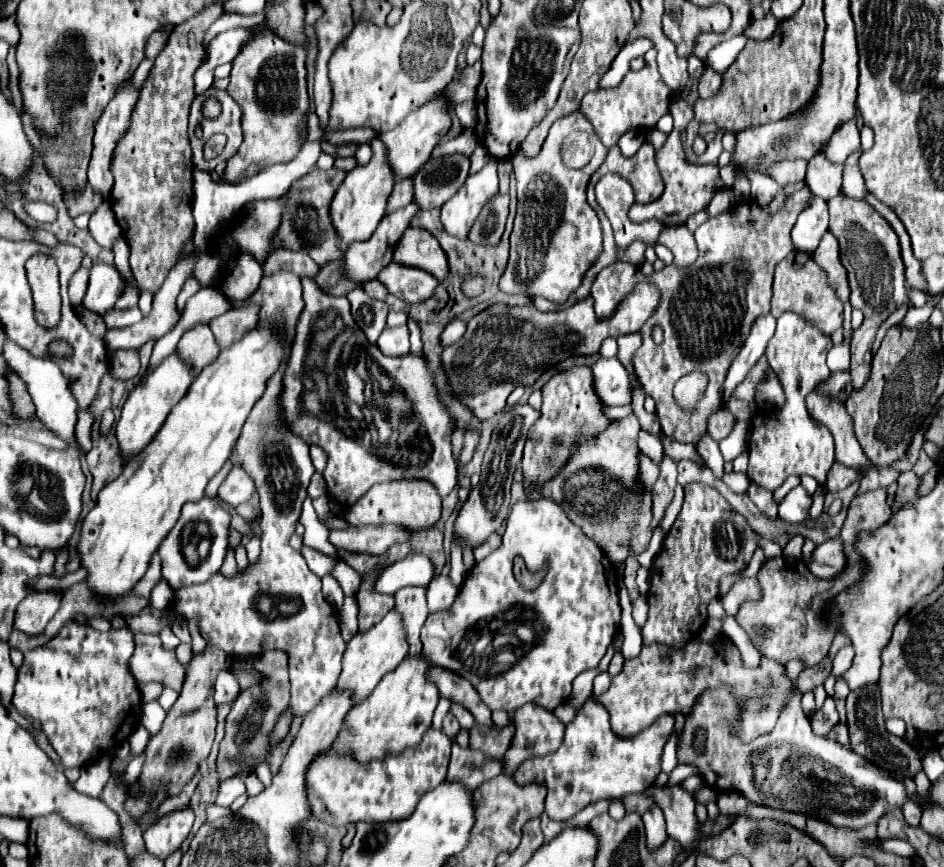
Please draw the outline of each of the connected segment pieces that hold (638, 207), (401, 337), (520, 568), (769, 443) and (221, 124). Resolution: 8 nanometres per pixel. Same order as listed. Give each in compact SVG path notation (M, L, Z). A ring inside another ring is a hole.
M676 98L670 110L672 118L674 118L674 130L672 134L666 138L664 146L660 150L656 150L656 164L658 170L662 174L662 180L666 184L664 194L650 204L634 204L630 210L630 218L634 222L642 222L642 220L650 220L656 218L660 220L664 226L678 226L684 224L688 216L700 212L716 194L716 188L720 186L720 176L718 176L718 166L694 166L688 164L684 158L684 150L682 150L682 142L680 142L680 132L690 124L690 120L694 118L692 106L684 100L684 98Z
M398 326L398 328L386 328L380 338L376 340L376 346L380 348L382 354L386 356L404 356L410 352L410 340L408 340L408 328Z
M516 558L516 562L514 562L514 574L516 574L518 582L520 582L524 588L528 588L528 590L534 590L534 588L542 582L542 578L544 578L544 574L547 574L547 570L548 566L545 565L539 572L530 572L530 570L526 568L526 564L522 558Z
M784 312L778 318L778 328L770 338L764 356L780 378L786 402L780 410L766 416L764 420L752 418L752 436L748 444L748 476L752 482L766 490L774 492L792 474L808 474L816 478L820 486L826 482L826 474L834 464L834 438L826 426L816 426L810 420L806 410L806 396L814 392L820 382L830 378L830 370L826 366L826 354L830 348L832 338L812 326L812 322L806 318L794 312Z
M210 88L210 90L202 96L202 100L200 100L200 96L194 100L192 110L190 110L190 126L188 126L190 146L192 146L192 154L194 154L194 170L202 168L202 152L200 152L202 146L200 146L200 140L198 140L196 134L194 134L196 124L202 126L204 134L218 134L218 132L226 134L228 144L226 144L224 154L220 156L220 160L228 160L228 158L232 158L232 156L238 152L238 148L240 148L240 144L242 144L240 116L242 116L242 114L240 114L240 108L236 106L236 102L230 98L230 94L228 94L226 90ZM208 98L218 100L220 106L222 106L220 116L214 118L214 120L208 120L208 118L202 116L202 106L204 106L204 102L206 102Z

